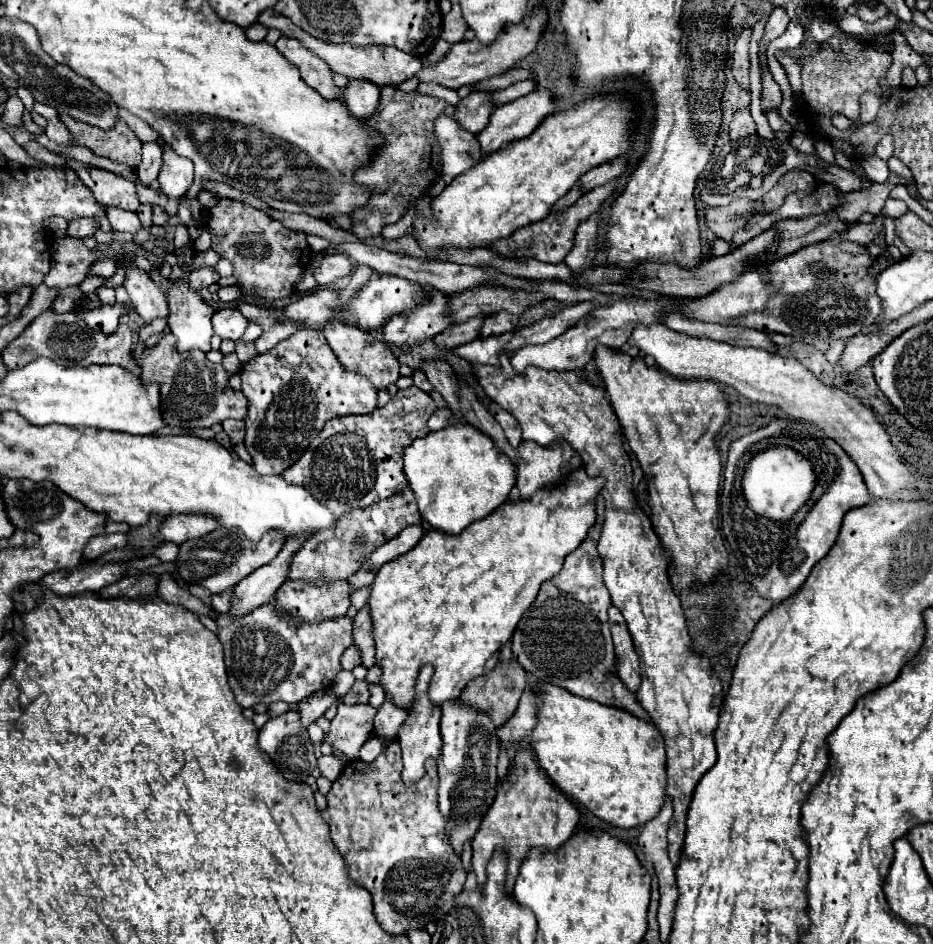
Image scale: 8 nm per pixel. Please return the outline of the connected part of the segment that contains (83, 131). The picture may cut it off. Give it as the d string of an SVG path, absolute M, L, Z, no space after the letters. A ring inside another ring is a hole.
M60 112L58 118L70 130L72 142L76 146L86 146L92 154L110 158L112 162L118 162L118 164L126 164L132 170L138 168L142 142L128 128L126 122L116 120L116 124L110 130L100 130L96 126L72 120L66 112Z

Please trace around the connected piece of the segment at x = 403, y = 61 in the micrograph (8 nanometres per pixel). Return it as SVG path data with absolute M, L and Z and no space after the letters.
M268 8L260 18L260 24L264 24L266 28L276 28L286 36L298 38L306 48L310 48L312 52L316 52L324 62L328 62L328 66L332 68L332 72L342 74L346 78L354 78L354 80L368 80L374 82L378 86L398 86L404 80L416 76L416 72L422 68L420 58L410 56L406 52L400 52L398 48L386 48L386 46L372 46L372 48L354 48L352 44L324 44L320 40L312 40L312 36L306 36L306 32L302 32L300 28L296 28L292 22L288 22L288 18L282 18L274 8Z

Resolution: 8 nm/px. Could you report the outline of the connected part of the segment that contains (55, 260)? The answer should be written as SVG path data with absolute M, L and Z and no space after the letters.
M56 238L52 242L52 268L43 283L52 288L78 286L88 276L90 266L104 256L88 250L80 238Z

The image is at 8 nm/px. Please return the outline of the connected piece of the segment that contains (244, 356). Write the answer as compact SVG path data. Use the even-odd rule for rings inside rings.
M236 342L236 356L238 356L238 360L244 364L244 362L248 362L248 360L252 360L254 356L256 356L258 352L256 352L256 346L254 346L254 342Z

